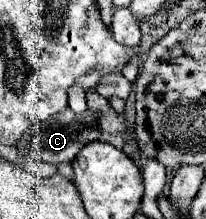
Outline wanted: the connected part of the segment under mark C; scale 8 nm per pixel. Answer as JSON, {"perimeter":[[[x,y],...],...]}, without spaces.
{"perimeter":[[[66,107],[48,121],[42,121],[40,125],[32,125],[32,129],[28,129],[24,137],[20,137],[16,149],[20,151],[20,155],[30,155],[38,161],[60,165],[60,163],[72,163],[76,159],[76,153],[84,145],[98,141],[98,137],[100,137],[100,127],[96,125],[96,115],[92,113],[92,109],[86,109],[82,115],[76,115],[70,107]]]}

